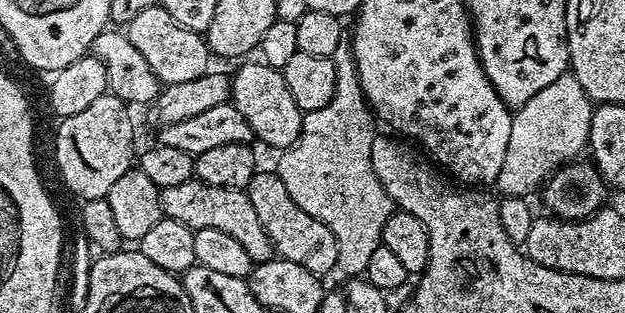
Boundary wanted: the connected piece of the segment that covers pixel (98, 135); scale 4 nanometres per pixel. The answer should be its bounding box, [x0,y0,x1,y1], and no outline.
[57,94,135,201]

